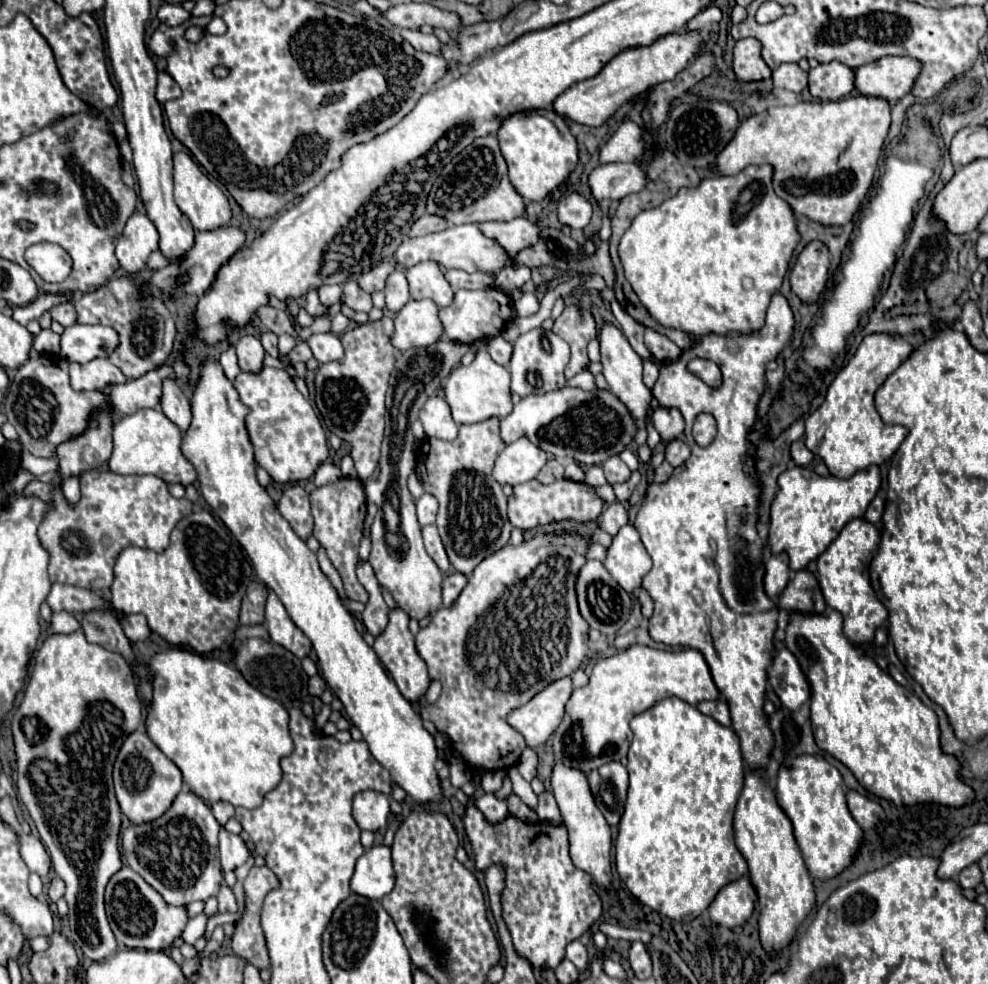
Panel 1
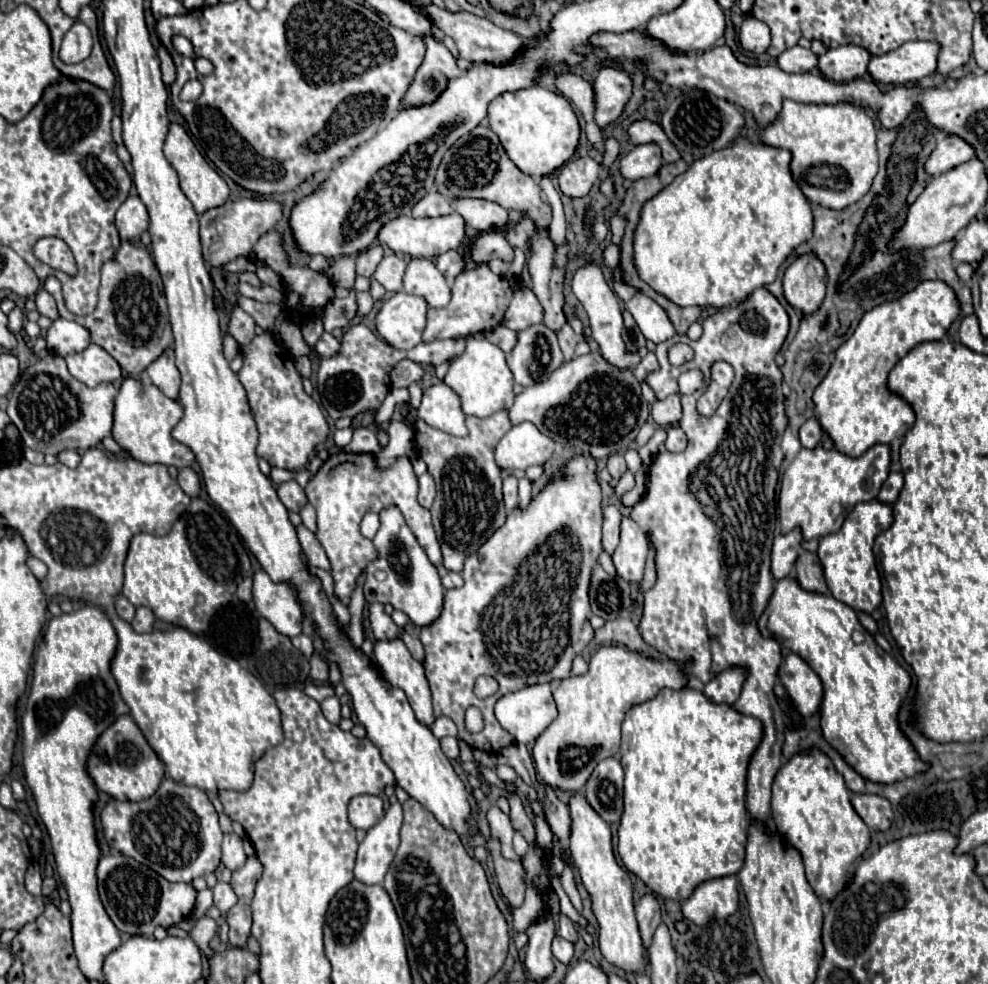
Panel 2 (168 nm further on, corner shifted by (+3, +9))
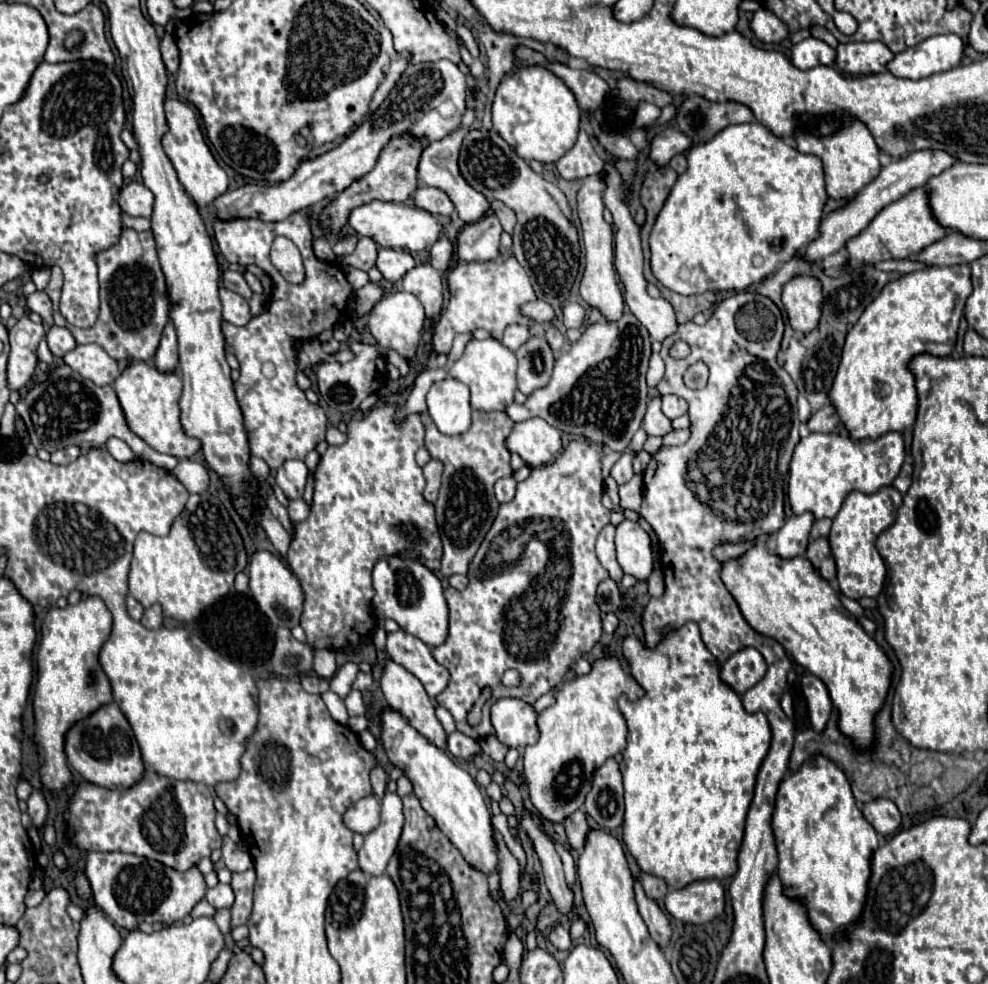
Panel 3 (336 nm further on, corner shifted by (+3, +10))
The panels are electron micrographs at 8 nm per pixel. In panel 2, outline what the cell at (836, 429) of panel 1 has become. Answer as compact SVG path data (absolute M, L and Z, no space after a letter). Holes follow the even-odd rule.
M924 280L912 292L900 296L900 300L890 300L888 304L878 304L870 312L866 312L856 326L854 334L836 350L836 358L828 376L814 392L814 404L818 412L818 420L834 440L836 450L848 456L862 456L872 444L890 444L894 438L904 436L914 424L914 410L912 406L898 394L888 390L888 374L896 366L900 358L904 358L914 346L922 342L940 340L946 336L948 328L960 314L960 302L952 286L942 280Z

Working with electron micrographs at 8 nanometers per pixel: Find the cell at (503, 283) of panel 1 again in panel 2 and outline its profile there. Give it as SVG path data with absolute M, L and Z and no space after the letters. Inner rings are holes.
M500 228L480 232L470 244L470 260L472 262L486 264L494 258L502 258L502 260L508 260L508 262L514 260L512 246L506 242L504 232Z

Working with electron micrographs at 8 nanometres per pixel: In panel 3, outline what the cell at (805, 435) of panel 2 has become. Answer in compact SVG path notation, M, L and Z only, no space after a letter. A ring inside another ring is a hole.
M826 405L820 411L816 411L806 425L808 425L810 433L830 433L830 431L834 431L834 427L838 423L840 423L840 419L836 415L836 409L832 405Z

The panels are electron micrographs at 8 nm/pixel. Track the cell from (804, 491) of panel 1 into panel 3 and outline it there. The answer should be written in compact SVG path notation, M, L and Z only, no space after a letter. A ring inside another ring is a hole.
M810 433L808 437L800 439L798 447L794 449L794 457L790 463L790 475L788 475L788 503L794 515L802 515L810 511L814 519L834 519L850 491L862 491L866 495L876 493L882 487L888 487L894 477L898 475L902 463L904 463L906 451L904 451L904 439L900 433L886 433L874 441L852 441L850 437L840 437L834 433Z

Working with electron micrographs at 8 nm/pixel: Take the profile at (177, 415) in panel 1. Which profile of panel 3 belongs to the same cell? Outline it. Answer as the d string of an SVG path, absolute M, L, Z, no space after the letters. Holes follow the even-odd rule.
M168 323L168 327L164 329L160 347L154 355L154 367L160 373L174 373L178 369L178 351L176 351L176 333L172 323Z

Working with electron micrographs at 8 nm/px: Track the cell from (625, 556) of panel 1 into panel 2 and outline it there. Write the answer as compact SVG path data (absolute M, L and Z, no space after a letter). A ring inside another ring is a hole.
M622 518L620 544L612 556L618 576L626 582L640 582L644 576L646 554L648 542L644 530L632 518Z

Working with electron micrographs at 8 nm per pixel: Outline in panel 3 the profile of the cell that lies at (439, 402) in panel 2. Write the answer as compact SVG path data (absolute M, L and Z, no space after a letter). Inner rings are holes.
M446 377L430 387L426 395L428 413L444 435L460 435L470 427L470 391L464 383Z

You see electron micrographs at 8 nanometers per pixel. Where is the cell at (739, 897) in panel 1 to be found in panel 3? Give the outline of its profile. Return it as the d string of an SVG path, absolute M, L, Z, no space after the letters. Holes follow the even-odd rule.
M716 879L696 881L684 889L668 893L664 903L672 917L684 923L702 925L724 913L724 885Z

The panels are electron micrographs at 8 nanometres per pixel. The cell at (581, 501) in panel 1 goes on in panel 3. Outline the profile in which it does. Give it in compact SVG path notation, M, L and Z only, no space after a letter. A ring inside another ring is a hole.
M512 475L496 481L496 499L500 503L510 503L514 499L514 491L516 491L516 481Z

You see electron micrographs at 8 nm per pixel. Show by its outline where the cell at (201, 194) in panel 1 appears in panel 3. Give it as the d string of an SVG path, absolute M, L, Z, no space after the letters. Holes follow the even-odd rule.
M166 99L166 121L168 121L168 133L162 137L162 145L166 155L170 157L180 183L184 185L186 193L194 199L194 203L198 207L206 207L208 203L212 203L216 197L224 195L224 191L228 189L228 177L224 173L224 169L216 163L216 159L212 157L198 119L196 119L196 109L184 101L176 101L176 99Z

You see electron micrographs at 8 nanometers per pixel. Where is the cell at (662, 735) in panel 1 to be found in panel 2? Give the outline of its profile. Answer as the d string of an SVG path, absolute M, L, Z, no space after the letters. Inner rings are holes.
M688 686L682 690L660 690L656 698L646 700L638 706L632 706L626 712L624 724L622 724L622 746L620 746L625 779L624 814L622 814L620 828L618 828L618 854L624 862L624 866L630 872L634 872L654 894L682 902L694 892L694 888L698 884L712 880L712 878L732 876L732 874L740 872L740 868L744 864L744 846L746 846L748 826L750 826L750 818L746 812L746 770L748 770L748 762L750 762L752 754L756 752L760 740L762 740L760 720L756 720L752 716L744 716L728 704L714 704L712 700L708 700L704 696L704 692L692 690Z

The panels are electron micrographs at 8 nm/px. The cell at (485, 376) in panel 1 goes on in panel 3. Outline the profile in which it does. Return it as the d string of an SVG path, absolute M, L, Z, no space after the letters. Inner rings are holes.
M472 339L466 345L464 355L450 367L450 377L468 385L470 389L470 405L480 411L504 411L510 403L514 403L516 391L516 355L508 351L496 339Z

